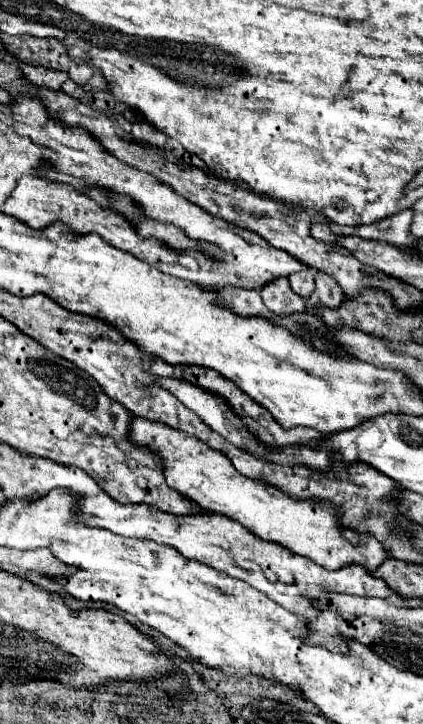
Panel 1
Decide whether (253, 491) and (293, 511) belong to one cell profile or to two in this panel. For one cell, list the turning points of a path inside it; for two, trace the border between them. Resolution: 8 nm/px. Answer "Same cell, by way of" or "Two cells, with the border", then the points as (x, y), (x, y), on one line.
Same cell, by way of (257, 491), (281, 517)

